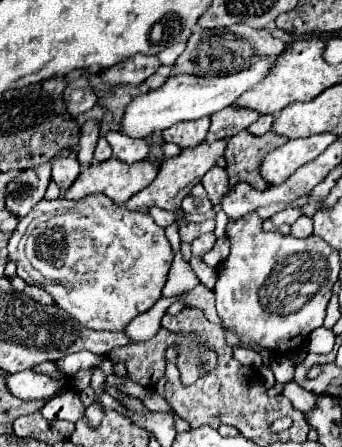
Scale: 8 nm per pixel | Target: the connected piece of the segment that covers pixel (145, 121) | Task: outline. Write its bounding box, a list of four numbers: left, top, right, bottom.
[119,57,277,139]

